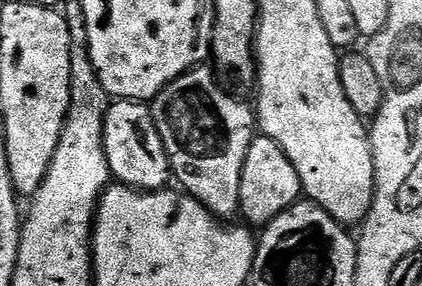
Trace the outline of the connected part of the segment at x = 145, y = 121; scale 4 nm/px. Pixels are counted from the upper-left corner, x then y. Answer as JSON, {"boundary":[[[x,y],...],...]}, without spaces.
{"boundary":[[[138,100],[109,103],[104,123],[104,149],[113,181],[127,188],[138,188],[141,192],[158,192],[169,187],[172,167],[166,146],[162,146],[162,134],[158,134],[152,109],[147,103]]]}

